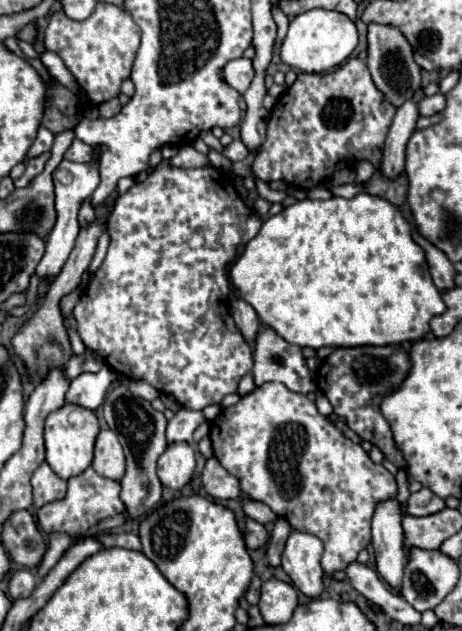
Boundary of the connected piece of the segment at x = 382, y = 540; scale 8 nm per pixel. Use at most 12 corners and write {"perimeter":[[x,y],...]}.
{"perimeter":[[396,498],[376,504],[372,546],[378,574],[400,588],[406,564]]}

